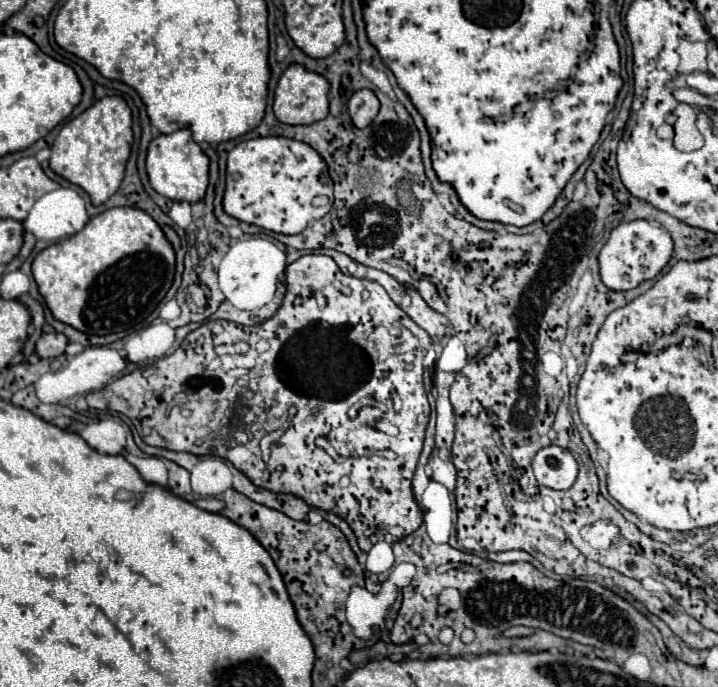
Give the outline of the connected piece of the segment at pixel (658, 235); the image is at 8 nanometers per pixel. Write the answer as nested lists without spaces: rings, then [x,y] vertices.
[[[623,221],[619,223],[603,249],[599,251],[599,275],[601,281],[613,291],[627,291],[643,283],[645,279],[653,279],[671,259],[673,239],[661,227],[651,225],[649,221]]]

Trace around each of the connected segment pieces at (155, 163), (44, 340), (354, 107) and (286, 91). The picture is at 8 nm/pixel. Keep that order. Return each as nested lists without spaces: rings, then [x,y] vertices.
[[[179,129],[171,135],[159,135],[149,143],[147,175],[149,175],[151,187],[159,195],[171,201],[197,203],[201,201],[201,197],[205,197],[207,185],[209,185],[209,157],[193,141],[189,129]]]
[[[45,333],[41,335],[41,339],[37,341],[37,355],[39,357],[47,357],[47,359],[53,359],[53,357],[59,357],[65,353],[65,347],[67,347],[69,339],[63,335],[63,333]]]
[[[359,89],[349,99],[349,115],[353,119],[353,125],[363,129],[367,127],[379,113],[379,99],[371,89]]]
[[[301,63],[289,65],[277,83],[273,111],[277,119],[287,125],[309,125],[325,119],[329,115],[329,81],[319,73],[305,69]]]

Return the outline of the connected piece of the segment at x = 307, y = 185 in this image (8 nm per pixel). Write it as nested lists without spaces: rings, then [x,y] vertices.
[[[257,137],[235,145],[227,157],[225,177],[225,213],[275,233],[301,233],[309,221],[325,217],[333,205],[333,181],[325,159],[297,139]]]

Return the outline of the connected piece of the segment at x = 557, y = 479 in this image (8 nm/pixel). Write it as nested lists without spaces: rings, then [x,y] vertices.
[[[549,445],[535,455],[533,471],[543,487],[565,491],[575,483],[579,475],[579,465],[569,449]]]

